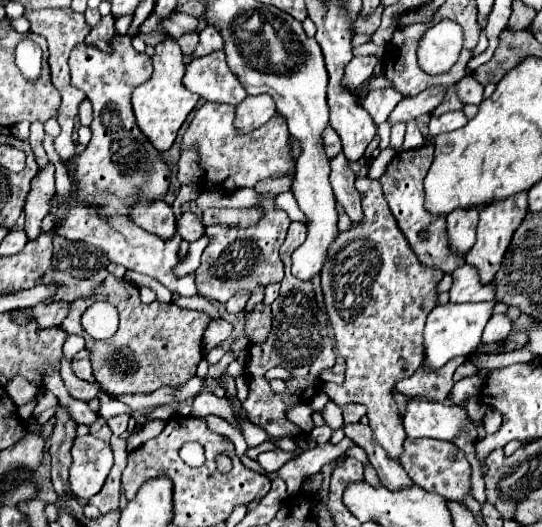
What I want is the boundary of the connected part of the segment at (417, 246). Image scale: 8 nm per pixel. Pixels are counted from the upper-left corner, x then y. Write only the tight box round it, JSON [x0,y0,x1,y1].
[378,144,464,272]

